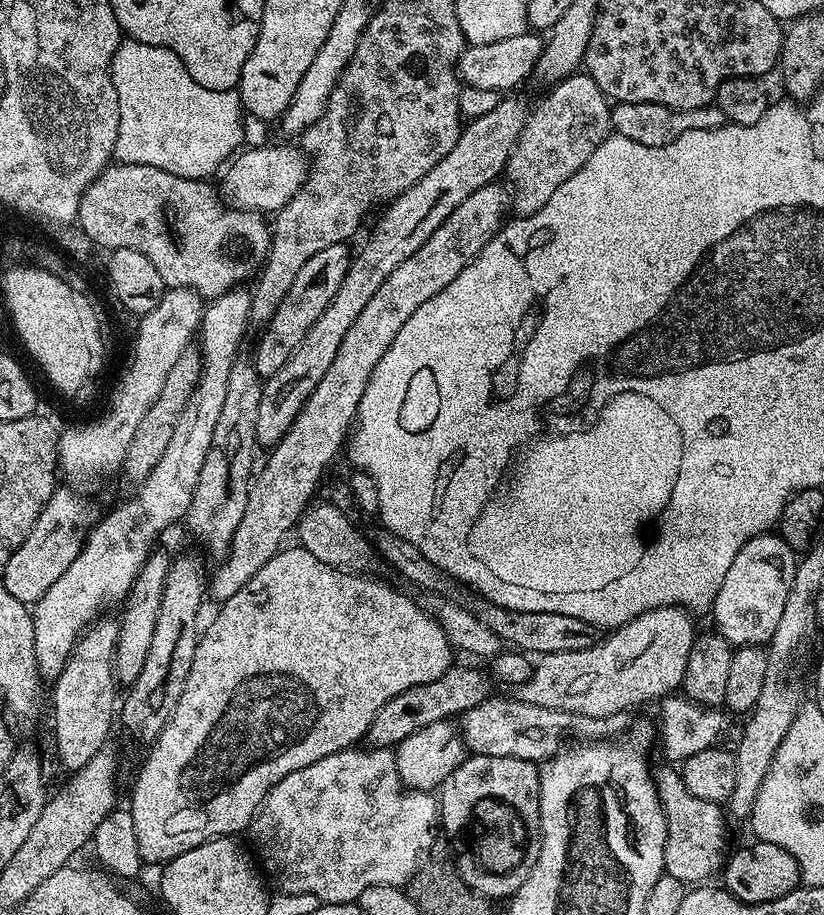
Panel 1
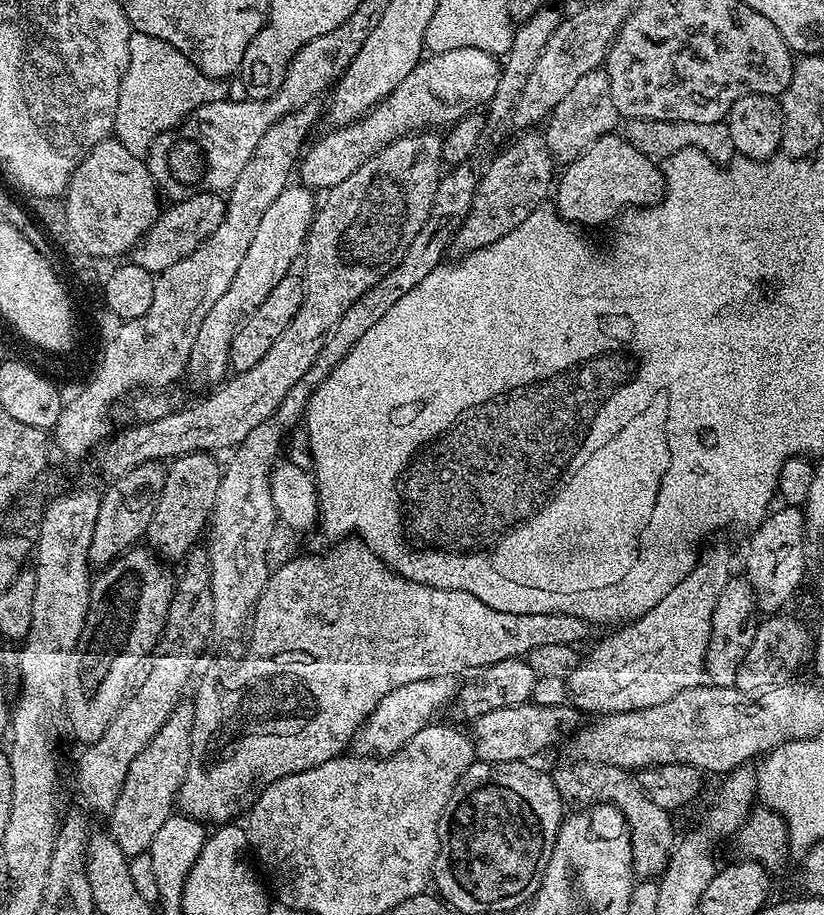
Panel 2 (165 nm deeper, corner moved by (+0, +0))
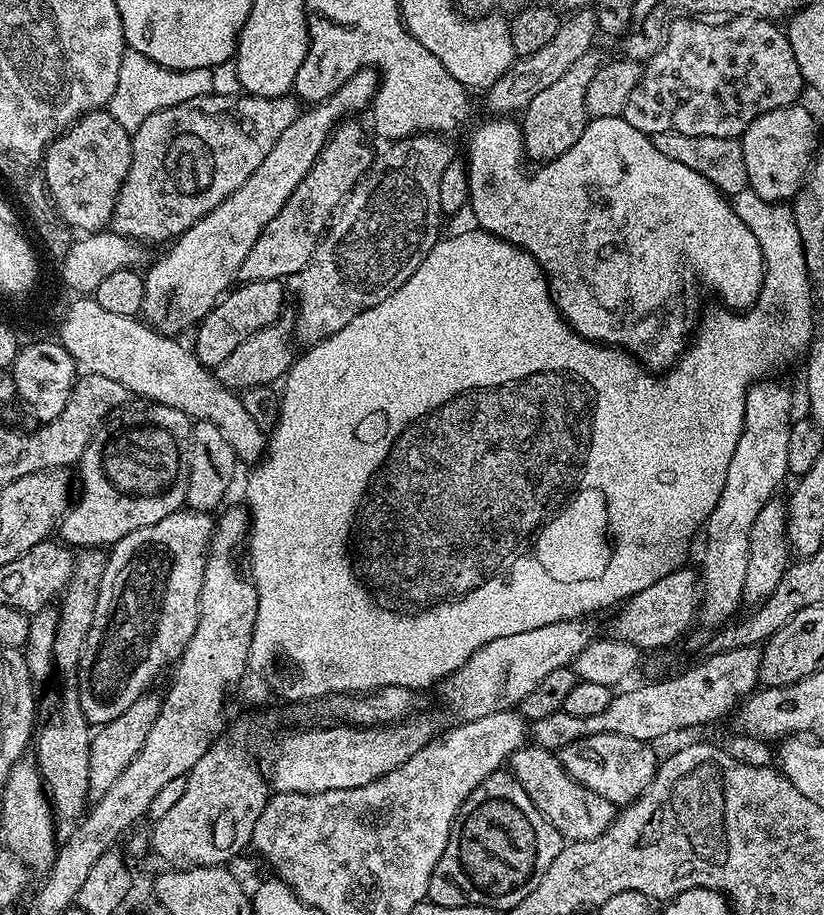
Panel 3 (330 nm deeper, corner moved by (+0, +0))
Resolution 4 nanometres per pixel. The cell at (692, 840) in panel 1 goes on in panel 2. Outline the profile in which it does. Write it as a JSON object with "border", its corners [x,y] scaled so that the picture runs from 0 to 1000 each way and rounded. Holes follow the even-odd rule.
{"border":[[[710,831],[688,834],[676,844],[669,845],[680,873],[686,877],[695,874],[699,881],[714,881],[709,879],[716,878],[717,874],[729,874],[733,879],[744,879],[745,882],[754,883],[762,895],[761,908],[767,919],[767,946],[771,956],[777,960],[800,958],[823,921],[820,905],[816,902],[817,889],[795,877],[789,877],[786,869],[777,861],[775,851],[761,839],[717,835]]]}

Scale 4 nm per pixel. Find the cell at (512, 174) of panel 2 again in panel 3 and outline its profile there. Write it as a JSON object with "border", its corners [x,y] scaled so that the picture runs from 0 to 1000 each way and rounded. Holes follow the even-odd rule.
{"border":[[[720,55],[706,59],[677,90],[671,90],[664,98],[657,98],[648,106],[648,111],[637,118],[633,123],[633,143],[636,145],[636,164],[640,174],[646,177],[664,177],[674,175],[709,145],[716,130],[714,117],[711,116],[711,98],[716,95],[716,90],[721,90],[721,81],[726,81],[731,69],[727,56]],[[636,130],[636,131],[635,131]]]}

